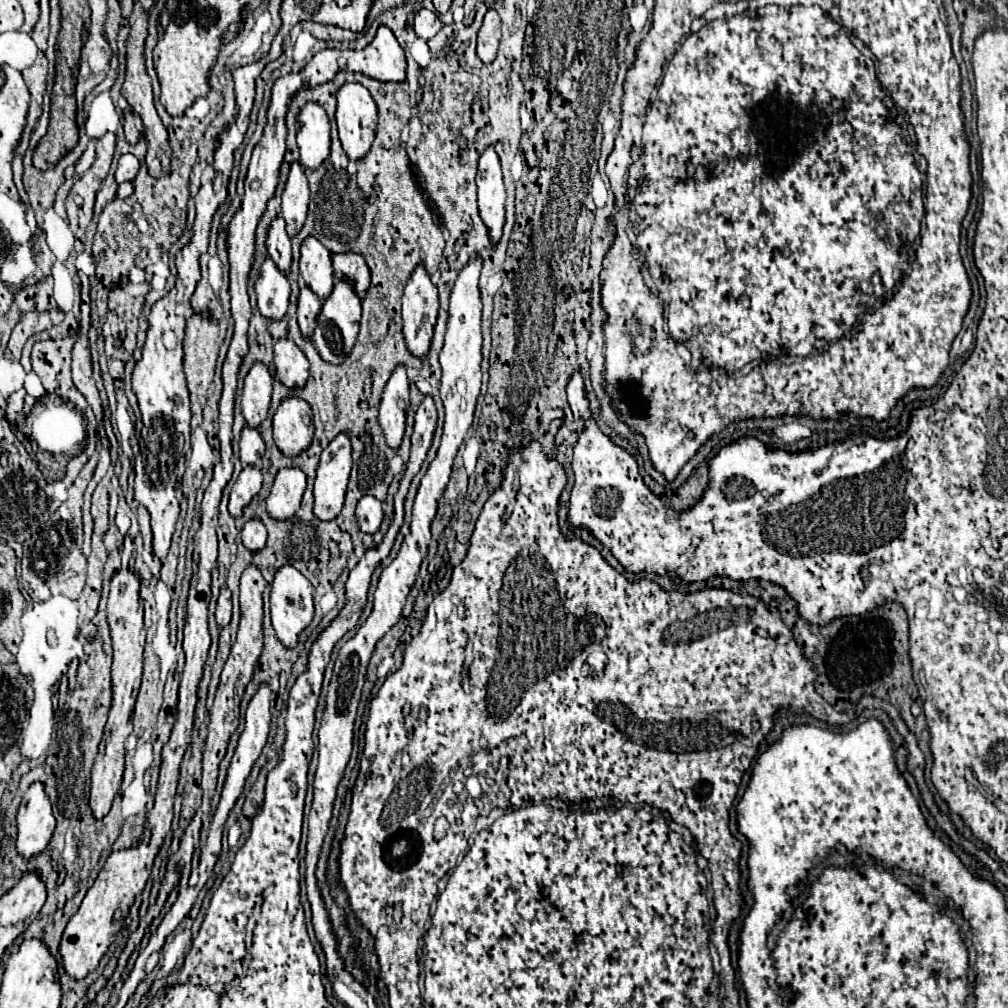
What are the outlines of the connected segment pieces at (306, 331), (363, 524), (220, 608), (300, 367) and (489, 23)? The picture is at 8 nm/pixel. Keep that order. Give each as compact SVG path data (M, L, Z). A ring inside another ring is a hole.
M303 286L301 296L299 296L297 320L299 320L299 328L305 340L313 338L313 330L317 326L317 316L321 314L321 306L323 302L309 290L309 286Z
M373 496L361 498L361 502L357 504L357 524L359 524L361 532L375 534L379 530L381 522L383 522L381 502Z
M227 586L221 588L219 594L219 602L217 602L217 610L215 610L215 620L219 624L219 628L227 626L231 620L231 592Z
M293 340L275 344L275 374L287 388L303 388L309 378L309 362Z
M487 10L485 20L483 20L483 26L479 30L479 38L477 38L477 56L485 64L489 64L489 62L495 60L499 38L501 38L499 14L495 10Z

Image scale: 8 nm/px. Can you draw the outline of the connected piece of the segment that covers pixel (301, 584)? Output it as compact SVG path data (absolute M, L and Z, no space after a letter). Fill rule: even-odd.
M283 566L273 580L271 586L271 618L273 618L273 628L279 638L279 642L285 648L295 648L299 642L299 634L311 624L315 614L313 608L313 586L311 582L293 566Z

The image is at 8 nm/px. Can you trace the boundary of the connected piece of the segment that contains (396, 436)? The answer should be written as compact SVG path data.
M397 366L397 370L391 374L383 400L379 406L379 424L383 428L383 436L387 446L397 450L401 446L403 434L405 434L405 412L409 408L409 382L407 382L407 370L403 366Z

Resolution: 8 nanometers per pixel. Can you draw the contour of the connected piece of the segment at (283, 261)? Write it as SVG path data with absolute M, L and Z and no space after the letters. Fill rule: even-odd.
M283 218L273 220L273 224L269 228L269 236L267 236L267 250L269 250L269 256L275 262L275 266L287 276L291 272L291 240L285 232Z

